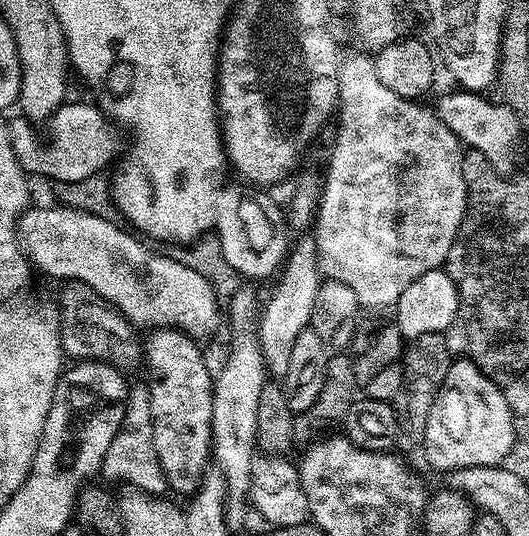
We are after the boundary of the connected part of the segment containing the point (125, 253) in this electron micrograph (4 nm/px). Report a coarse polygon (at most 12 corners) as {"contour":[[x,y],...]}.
{"contour":[[29,207],[35,268],[86,283],[145,330],[216,329],[216,290],[179,256],[86,210]]}

